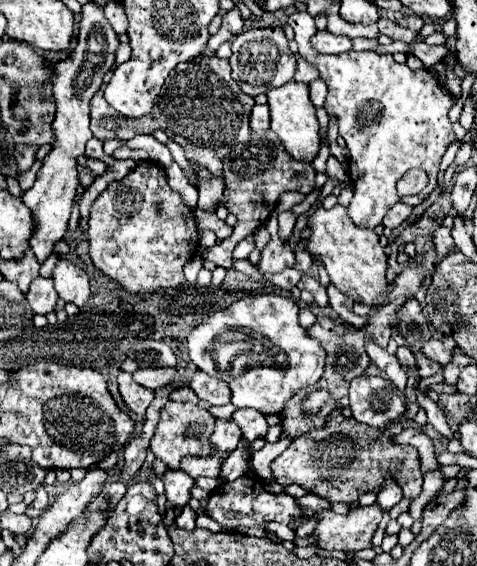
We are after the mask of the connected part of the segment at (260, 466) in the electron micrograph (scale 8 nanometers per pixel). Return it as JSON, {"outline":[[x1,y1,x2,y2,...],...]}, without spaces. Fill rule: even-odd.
{"outline":[[282,434,282,438,280,438,276,444,268,444,268,442,266,442,266,446,264,446,262,450,258,450,258,452,252,454,252,460,250,460,252,472,256,472,256,474,258,474,260,478,264,478,264,480,272,478,270,464,272,464,274,458,278,458,278,456,288,448,288,444,290,444,290,440,288,440,284,434]]}

